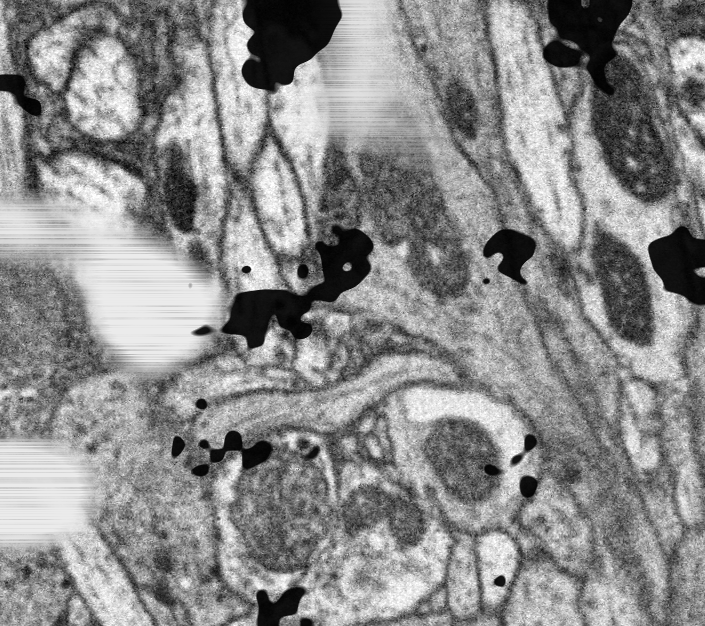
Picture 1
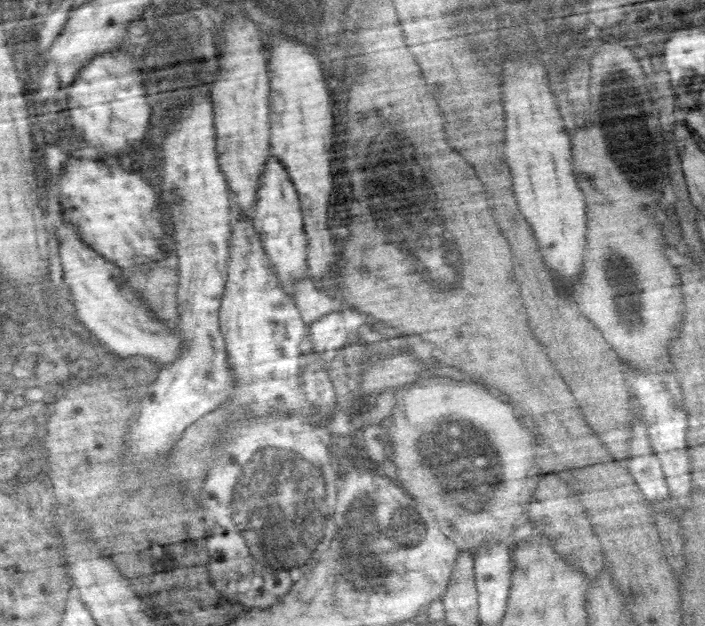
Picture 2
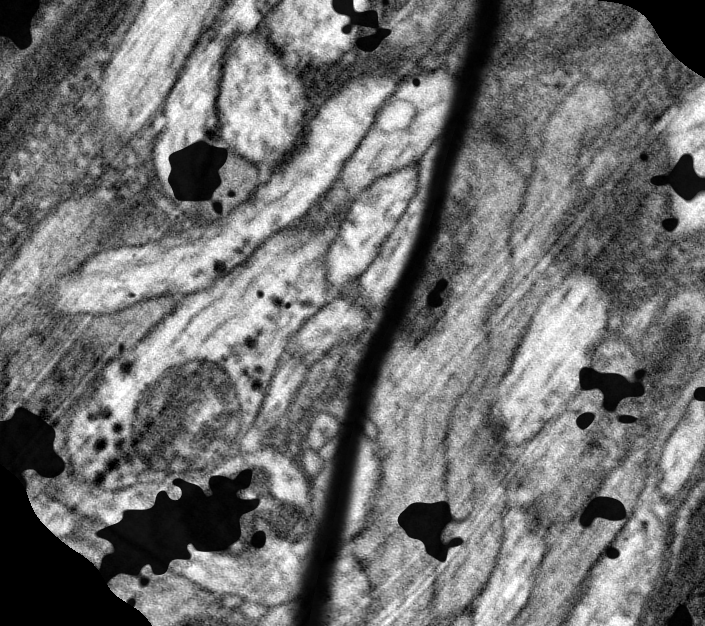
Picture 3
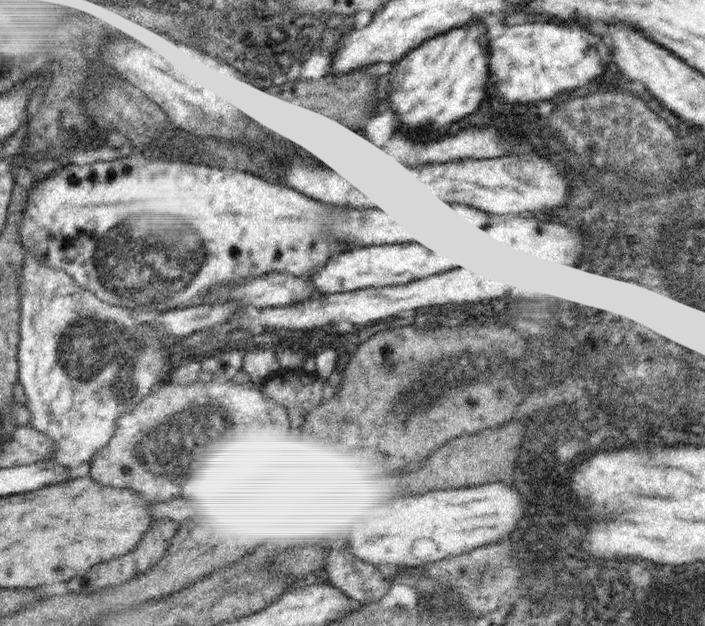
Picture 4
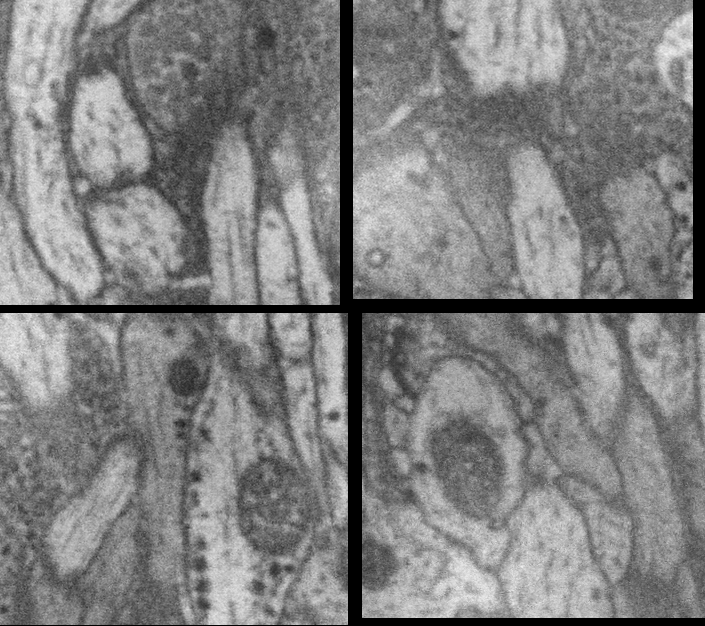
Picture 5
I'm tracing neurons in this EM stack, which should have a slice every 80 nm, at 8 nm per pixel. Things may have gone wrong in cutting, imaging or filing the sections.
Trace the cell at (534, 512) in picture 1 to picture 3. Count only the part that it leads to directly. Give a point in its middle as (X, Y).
(340, 576)

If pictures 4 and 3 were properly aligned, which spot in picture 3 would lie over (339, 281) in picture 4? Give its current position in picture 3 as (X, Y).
(337, 290)

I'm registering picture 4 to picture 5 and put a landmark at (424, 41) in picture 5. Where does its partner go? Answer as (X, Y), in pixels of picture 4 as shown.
(601, 415)

